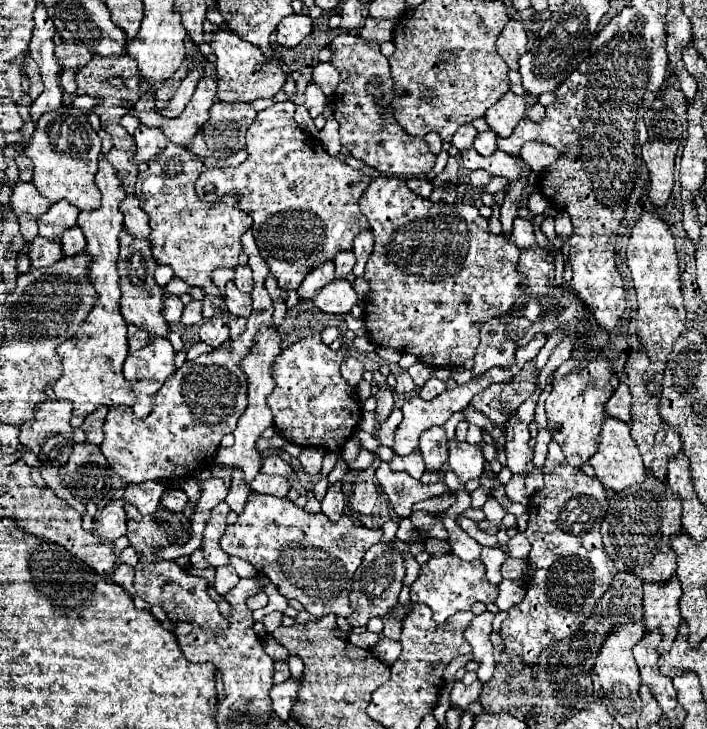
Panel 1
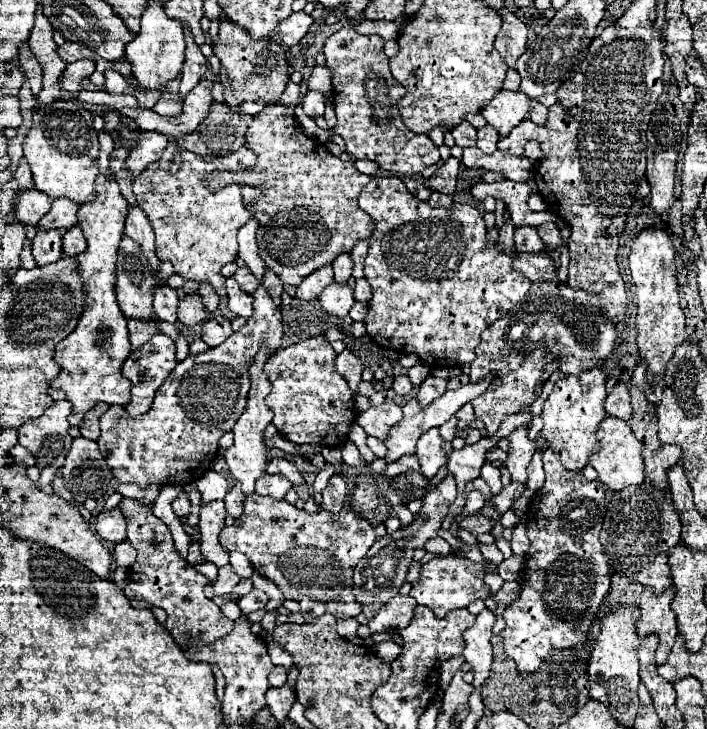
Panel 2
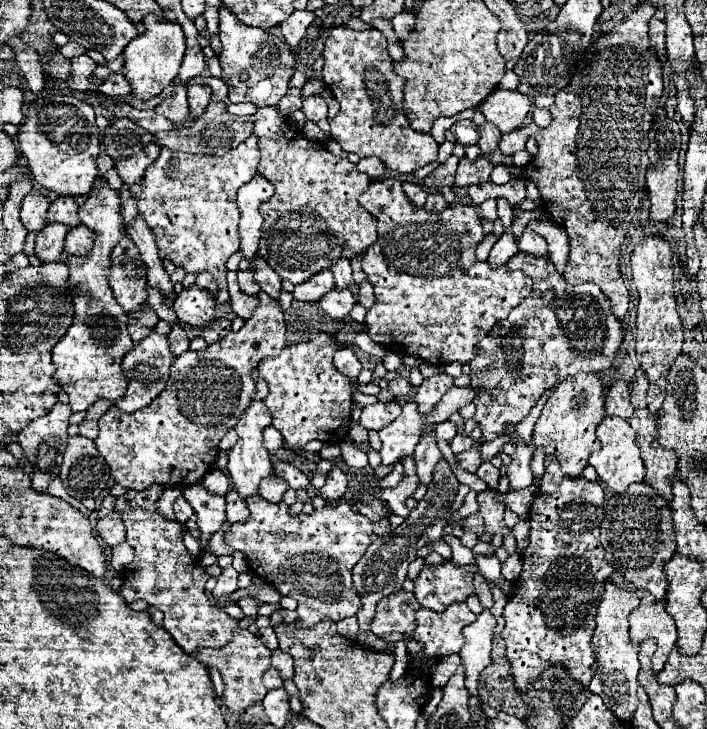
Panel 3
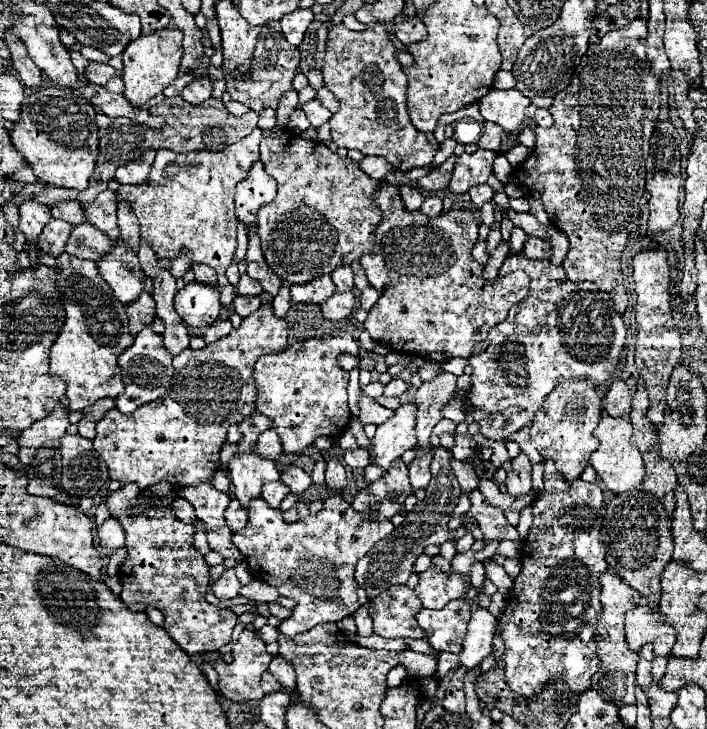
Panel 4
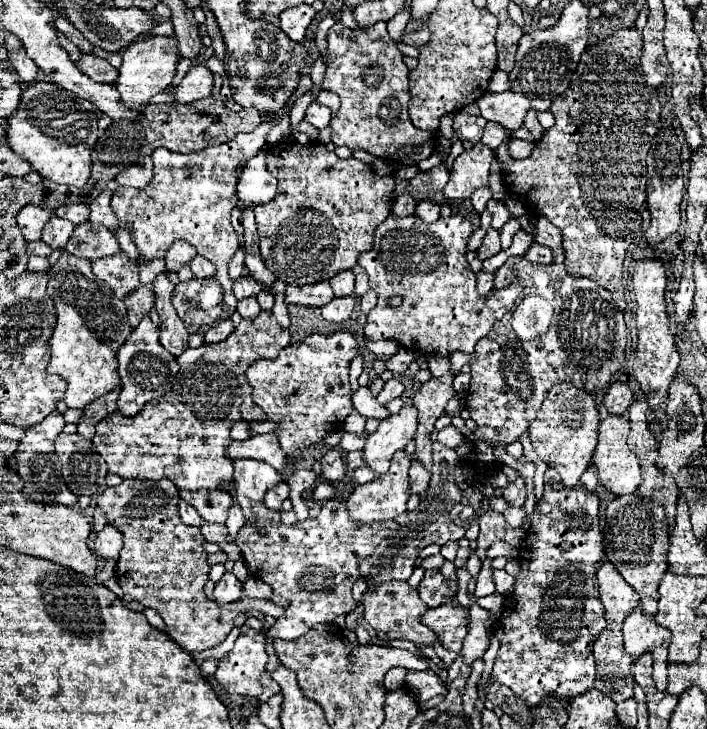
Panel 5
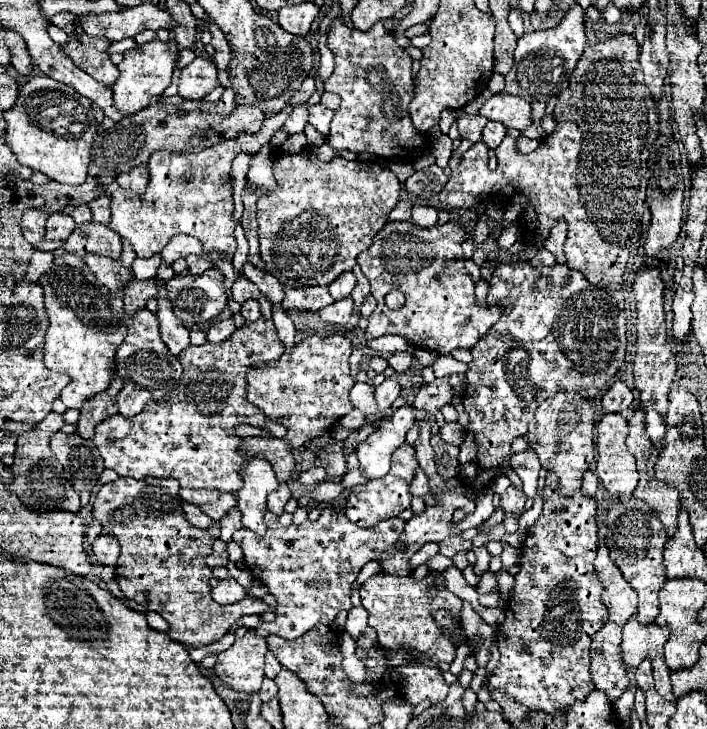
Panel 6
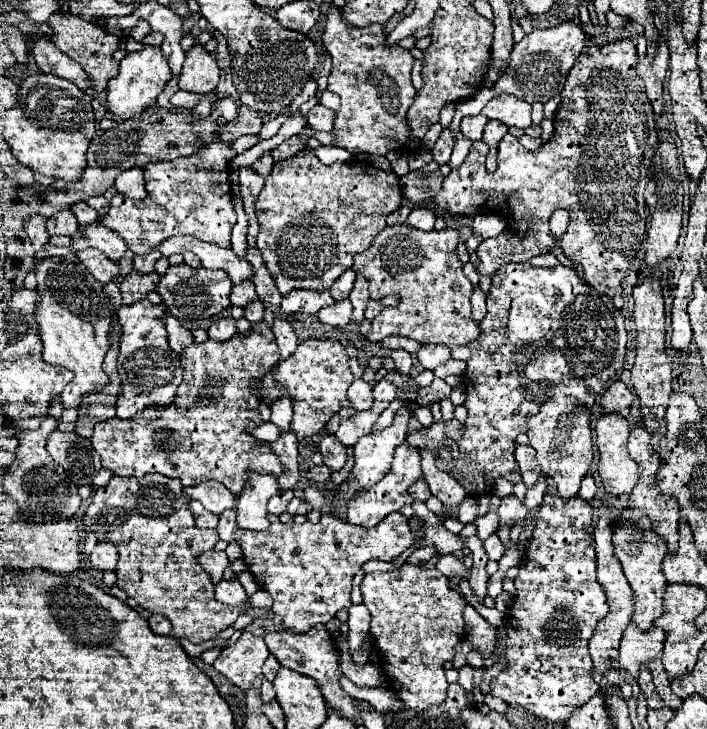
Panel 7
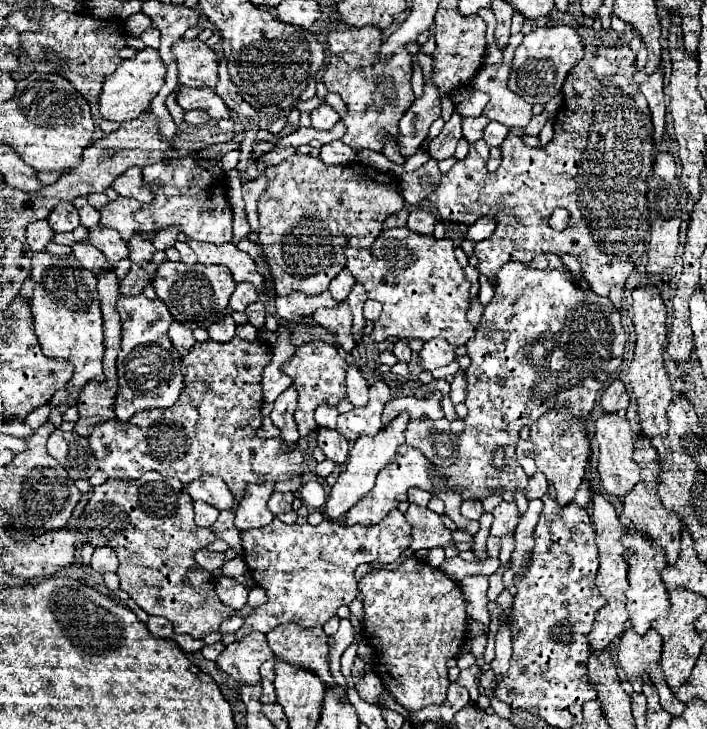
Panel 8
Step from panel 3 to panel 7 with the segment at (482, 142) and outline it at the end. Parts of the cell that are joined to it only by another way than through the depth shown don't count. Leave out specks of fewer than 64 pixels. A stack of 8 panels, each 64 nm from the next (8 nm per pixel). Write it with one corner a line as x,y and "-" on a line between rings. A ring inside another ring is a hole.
490,120
490,122
486,124
486,128
484,128
482,140
484,140
488,146
498,146
506,132
508,132
508,126
506,126
506,124
502,124
502,122
498,122
498,120

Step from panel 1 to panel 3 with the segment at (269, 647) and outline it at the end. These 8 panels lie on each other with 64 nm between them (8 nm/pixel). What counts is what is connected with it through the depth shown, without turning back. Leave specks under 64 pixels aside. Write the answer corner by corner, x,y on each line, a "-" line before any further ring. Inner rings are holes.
274,650
272,652
272,668
278,668
284,680
294,676
294,660
292,660
292,656
288,656
282,650

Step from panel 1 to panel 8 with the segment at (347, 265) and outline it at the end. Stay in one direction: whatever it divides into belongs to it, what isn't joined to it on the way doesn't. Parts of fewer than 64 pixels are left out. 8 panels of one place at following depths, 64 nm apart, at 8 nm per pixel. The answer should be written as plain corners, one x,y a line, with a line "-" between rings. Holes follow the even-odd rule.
344,268
334,280
332,280
332,284
330,284
330,294
332,294
332,298
336,300
336,302
342,302
342,300
346,300
346,296
348,296
348,292
352,290
352,286
354,286
354,276
348,272
348,268

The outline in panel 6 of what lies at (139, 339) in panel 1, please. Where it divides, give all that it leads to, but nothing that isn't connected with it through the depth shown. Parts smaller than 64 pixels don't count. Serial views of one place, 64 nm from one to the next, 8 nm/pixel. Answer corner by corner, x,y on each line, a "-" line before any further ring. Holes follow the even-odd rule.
156,278
152,280
132,280
132,284
128,284
128,288
124,288
124,310
128,316
134,316
138,310
142,310
146,306
146,302
150,298
156,298
158,292
158,284

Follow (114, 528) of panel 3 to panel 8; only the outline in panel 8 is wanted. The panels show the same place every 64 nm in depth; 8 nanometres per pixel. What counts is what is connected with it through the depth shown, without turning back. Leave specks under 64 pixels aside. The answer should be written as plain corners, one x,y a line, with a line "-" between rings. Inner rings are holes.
110,546
96,548
94,554
92,554
92,562
90,562
90,566
92,566
96,572
100,572
100,574
116,572
116,568
118,568
116,552
114,552

